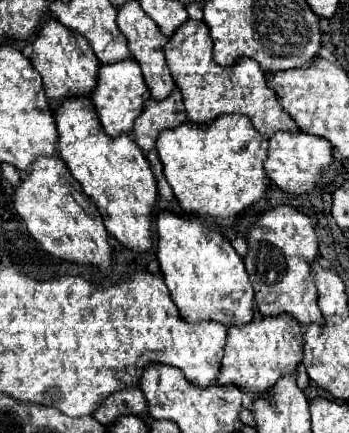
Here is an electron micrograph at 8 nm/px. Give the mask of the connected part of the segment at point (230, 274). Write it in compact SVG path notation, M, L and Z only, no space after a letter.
M162 210L156 214L156 238L158 238L156 256L160 262L160 270L164 274L164 282L170 290L170 296L172 296L174 304L178 306L182 318L186 318L188 322L216 320L216 322L222 322L224 326L246 324L252 320L254 290L252 290L250 278L244 270L242 258L220 232L208 230L206 224L200 218L196 218L194 214L174 214L174 212Z

